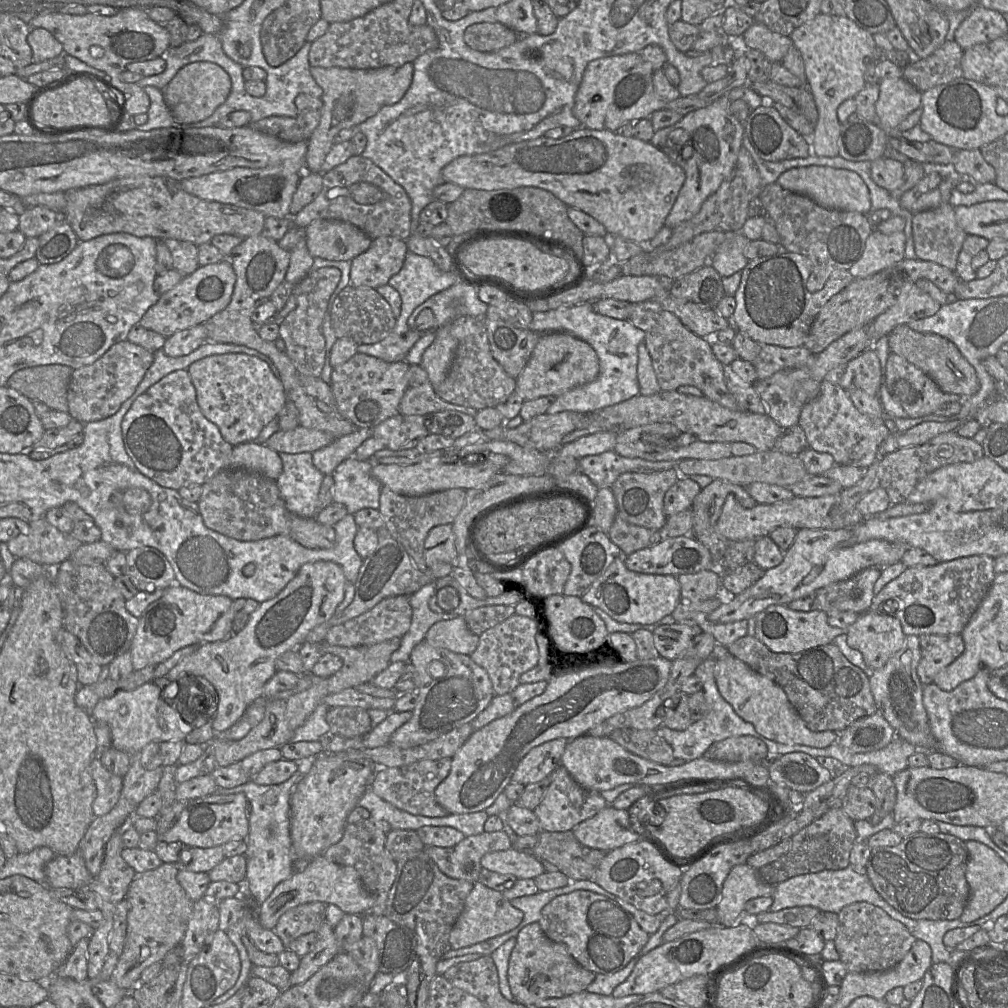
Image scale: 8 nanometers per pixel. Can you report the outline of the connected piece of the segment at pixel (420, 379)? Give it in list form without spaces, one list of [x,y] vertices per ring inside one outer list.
[[[409,365],[408,385],[399,404],[399,413],[428,416],[444,410],[457,410],[473,417],[478,412],[475,408],[442,400],[435,393],[427,372],[420,365]]]

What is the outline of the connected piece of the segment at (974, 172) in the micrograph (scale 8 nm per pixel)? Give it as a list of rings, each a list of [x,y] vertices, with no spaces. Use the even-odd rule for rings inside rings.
[[[979,149],[954,151],[952,166],[961,175],[968,175],[978,183],[995,183],[995,169],[985,161]]]

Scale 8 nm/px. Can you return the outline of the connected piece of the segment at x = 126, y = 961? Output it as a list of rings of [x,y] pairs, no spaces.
[[[162,863],[156,869],[137,874],[130,884],[126,899],[129,902],[127,934],[123,951],[110,978],[119,988],[131,991],[140,983],[144,969],[180,946],[186,933],[194,902],[177,881],[176,863]]]

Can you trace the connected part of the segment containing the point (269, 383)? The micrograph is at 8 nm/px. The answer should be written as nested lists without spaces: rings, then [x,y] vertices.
[[[243,353],[215,354],[193,362],[187,371],[202,414],[218,427],[222,438],[232,446],[255,441],[262,429],[277,418],[285,406],[286,394],[280,378],[275,377],[269,365],[257,357]]]

